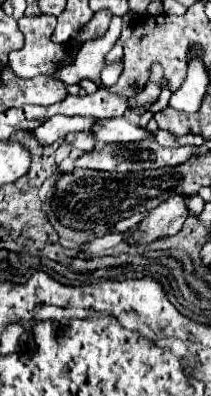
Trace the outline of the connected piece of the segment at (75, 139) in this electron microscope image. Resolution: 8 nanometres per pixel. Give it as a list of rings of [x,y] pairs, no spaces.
[[[81,132],[81,134],[67,134],[61,142],[67,142],[67,144],[71,144],[75,150],[79,150],[79,152],[89,152],[89,150],[93,150],[93,146],[95,146],[95,140],[87,134],[87,132]]]

